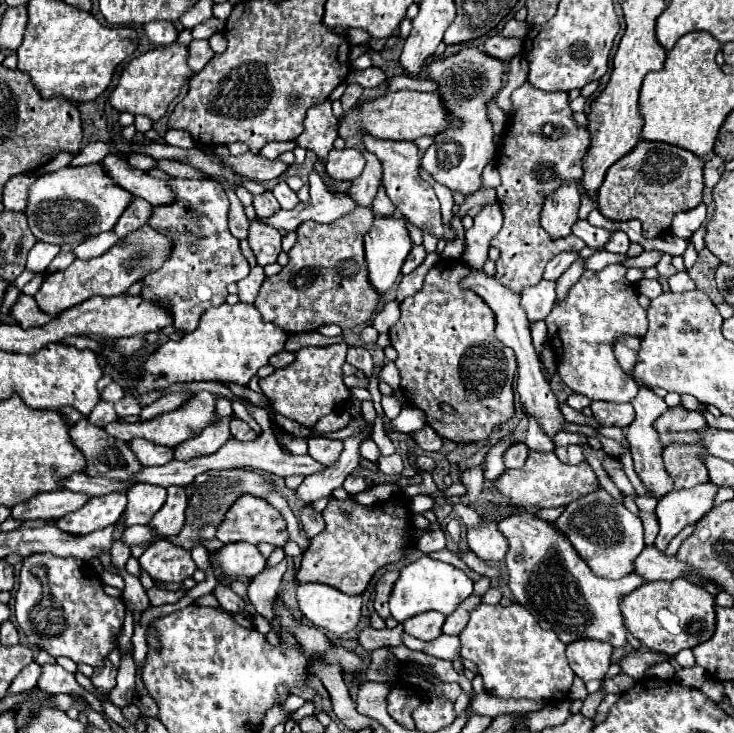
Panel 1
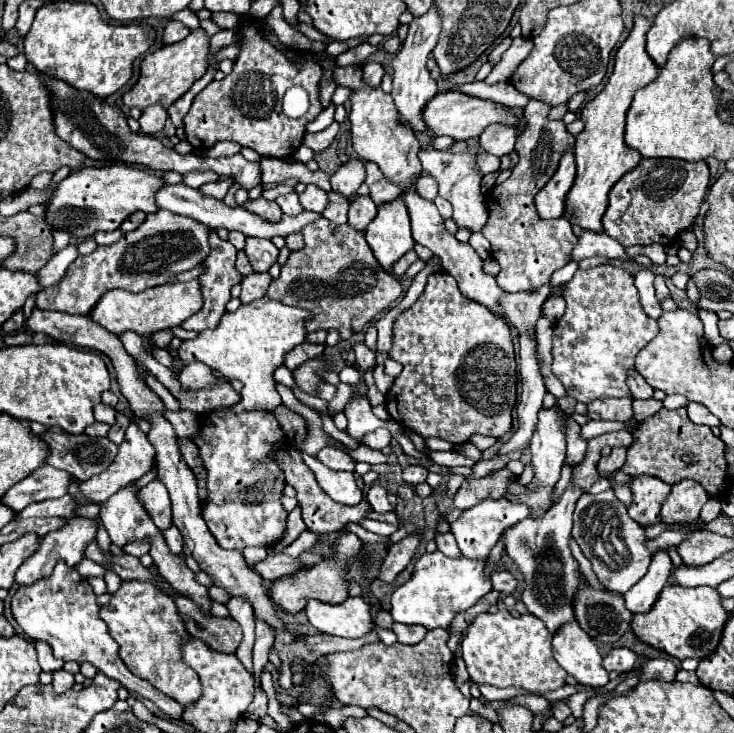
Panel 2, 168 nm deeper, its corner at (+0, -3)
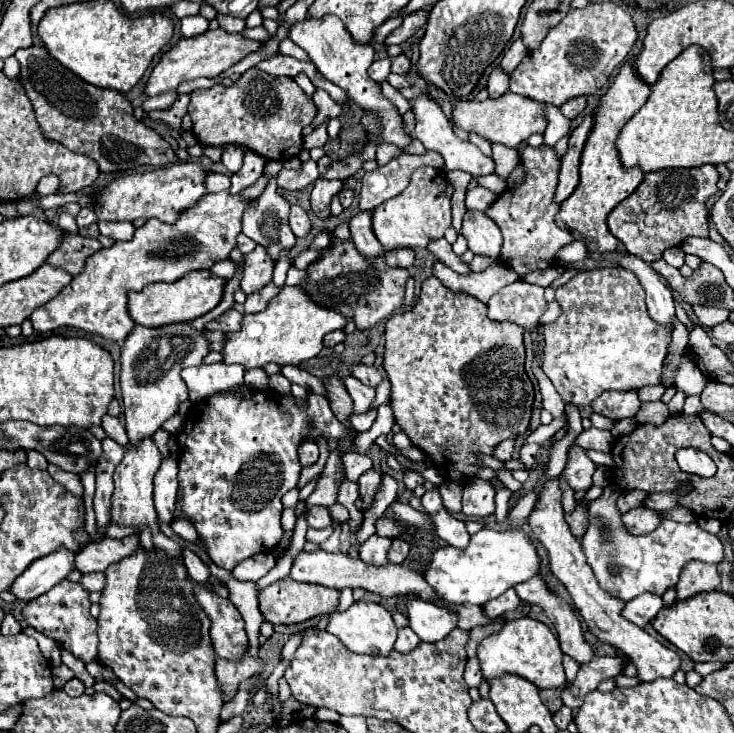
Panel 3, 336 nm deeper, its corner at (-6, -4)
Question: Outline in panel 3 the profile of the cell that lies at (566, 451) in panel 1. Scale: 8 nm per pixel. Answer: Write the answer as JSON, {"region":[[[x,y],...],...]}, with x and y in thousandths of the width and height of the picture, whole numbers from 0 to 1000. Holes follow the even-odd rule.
{"region":[[[599,694],[597,700],[583,700],[586,711],[591,714],[594,730],[608,738],[616,746],[635,746],[635,741],[640,738],[640,730],[635,724],[635,714],[616,705],[608,694]]]}

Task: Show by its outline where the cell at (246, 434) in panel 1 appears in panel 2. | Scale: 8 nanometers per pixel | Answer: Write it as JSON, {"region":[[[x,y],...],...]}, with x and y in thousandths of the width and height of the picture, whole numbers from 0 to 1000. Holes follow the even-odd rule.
{"region":[[[384,611],[384,614],[376,614],[368,619],[371,630],[376,630],[381,636],[381,641],[390,647],[390,660],[401,663],[403,671],[406,671],[406,690],[411,693],[411,709],[417,715],[417,720],[433,731],[441,731],[441,729],[452,729],[452,726],[460,726],[466,723],[474,712],[490,712],[501,704],[501,698],[507,696],[507,690],[493,682],[488,690],[463,690],[460,685],[452,685],[447,679],[447,674],[441,674],[441,668],[436,668],[425,641],[411,630],[409,625],[409,617],[403,611]]]}

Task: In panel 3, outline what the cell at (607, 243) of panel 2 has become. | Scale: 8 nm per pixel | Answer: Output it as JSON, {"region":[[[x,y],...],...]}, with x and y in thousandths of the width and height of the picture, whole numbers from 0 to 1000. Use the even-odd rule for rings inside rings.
{"region":[[[847,348],[842,351],[842,362],[864,370],[875,386],[875,392],[880,394],[880,419],[886,432],[905,443],[910,449],[910,454],[916,457],[918,443],[918,408],[916,408],[916,397],[899,383],[899,378],[888,370],[888,364],[877,356],[872,356],[864,348]]]}

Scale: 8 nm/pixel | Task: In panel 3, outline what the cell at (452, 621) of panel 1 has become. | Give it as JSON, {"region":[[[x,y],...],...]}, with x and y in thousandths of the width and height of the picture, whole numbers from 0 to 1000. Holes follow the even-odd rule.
{"region":[[[695,804],[695,806],[687,806],[678,817],[662,823],[662,825],[659,825],[659,834],[662,834],[662,839],[668,839],[668,842],[673,844],[673,842],[681,842],[681,839],[703,831],[706,825],[708,825],[708,817],[706,817],[703,806]]]}

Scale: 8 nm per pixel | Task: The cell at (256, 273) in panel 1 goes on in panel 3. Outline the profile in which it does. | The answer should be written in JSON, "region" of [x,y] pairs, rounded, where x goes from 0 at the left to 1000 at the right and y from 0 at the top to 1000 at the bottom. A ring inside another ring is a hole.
{"region":[[[365,386],[362,392],[357,392],[357,397],[349,397],[346,402],[338,402],[335,405],[335,413],[332,413],[332,427],[354,427],[365,419],[368,408],[373,402],[379,402],[379,392],[373,386]]]}

